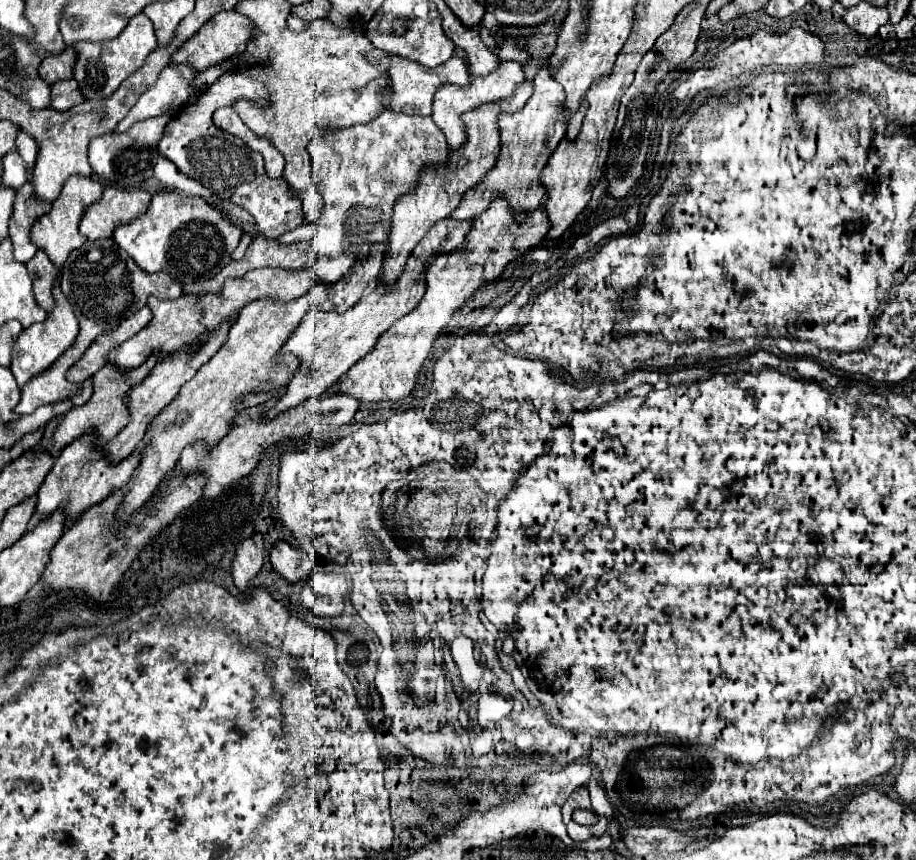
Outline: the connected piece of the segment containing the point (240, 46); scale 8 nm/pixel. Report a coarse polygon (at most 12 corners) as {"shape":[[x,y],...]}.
{"shape":[[237,11],[213,15],[173,61],[199,73],[243,53],[253,23]]}

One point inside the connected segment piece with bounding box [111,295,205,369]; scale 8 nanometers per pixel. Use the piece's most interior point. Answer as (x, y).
(175, 323)

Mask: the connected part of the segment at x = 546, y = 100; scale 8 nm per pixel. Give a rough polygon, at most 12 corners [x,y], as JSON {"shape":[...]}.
{"shape":[[549,59],[517,113],[499,115],[495,167],[453,219],[505,197],[517,223],[543,201],[539,175],[565,135]]}

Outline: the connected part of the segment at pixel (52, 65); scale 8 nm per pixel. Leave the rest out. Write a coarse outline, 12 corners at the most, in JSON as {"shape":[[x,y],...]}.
{"shape":[[75,51],[45,57],[39,75],[53,85],[73,77]]}

